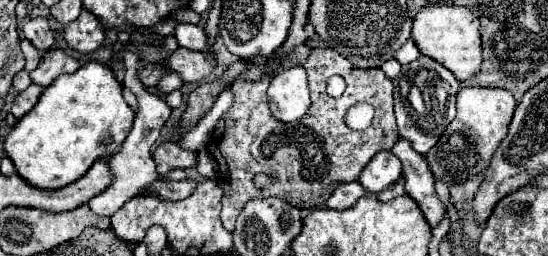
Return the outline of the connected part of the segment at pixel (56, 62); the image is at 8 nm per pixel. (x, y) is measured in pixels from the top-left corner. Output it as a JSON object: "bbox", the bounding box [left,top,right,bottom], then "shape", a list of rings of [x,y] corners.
{"bbox":[30,50,80,86],"shape":[[[48,50],[38,68],[34,72],[30,72],[30,78],[34,84],[40,84],[40,86],[50,86],[58,76],[62,74],[72,74],[80,68],[78,60],[74,60],[72,56],[68,56],[64,50]]]}

